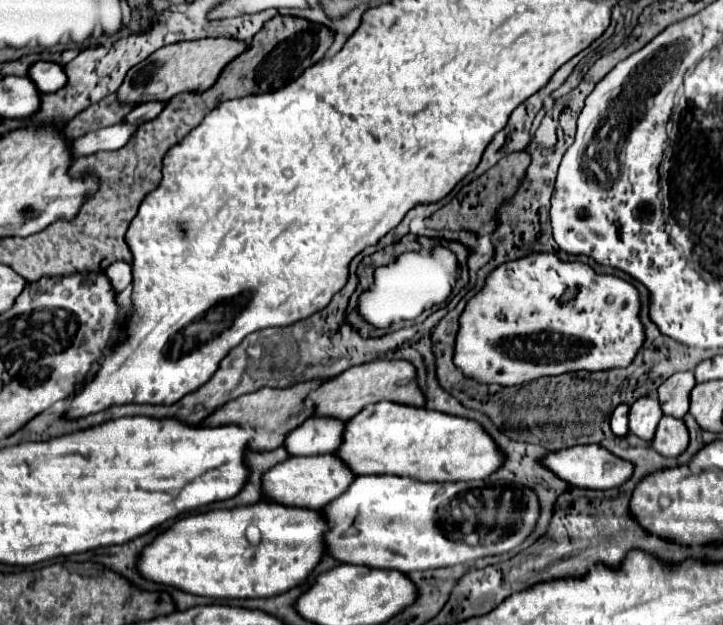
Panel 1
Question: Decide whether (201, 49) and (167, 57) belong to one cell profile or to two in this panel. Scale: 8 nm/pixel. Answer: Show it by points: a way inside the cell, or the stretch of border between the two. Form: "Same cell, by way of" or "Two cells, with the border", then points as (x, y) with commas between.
Same cell, by way of (184, 57)

